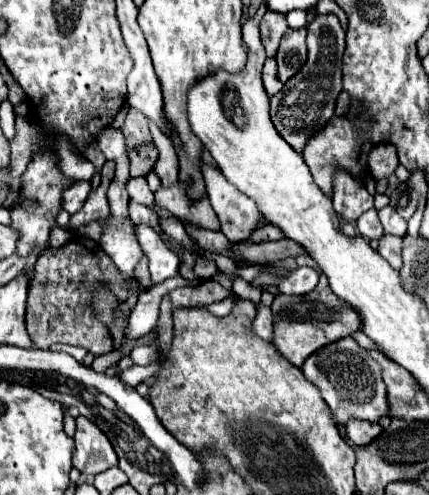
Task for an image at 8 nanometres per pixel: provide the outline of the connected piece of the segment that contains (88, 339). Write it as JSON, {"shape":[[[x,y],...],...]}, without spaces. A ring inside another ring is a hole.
{"shape":[[[72,237],[58,249],[46,249],[34,265],[34,281],[30,283],[26,301],[26,331],[32,343],[38,349],[48,349],[54,343],[66,343],[84,347],[94,355],[110,353],[110,331],[100,321],[94,321],[94,311],[86,305],[90,289],[102,281],[110,285],[110,291],[118,297],[118,301],[126,301],[130,297],[130,279],[116,269],[112,259],[96,241]]]}

